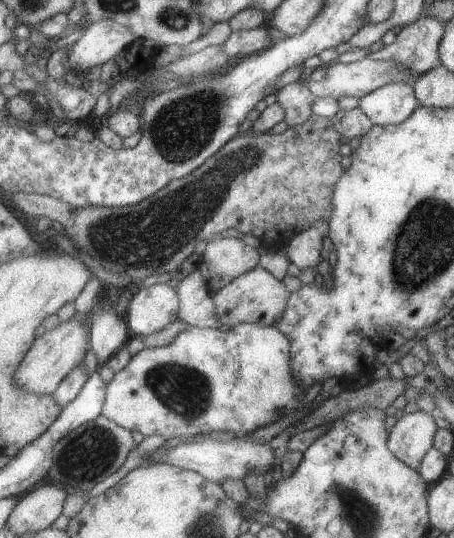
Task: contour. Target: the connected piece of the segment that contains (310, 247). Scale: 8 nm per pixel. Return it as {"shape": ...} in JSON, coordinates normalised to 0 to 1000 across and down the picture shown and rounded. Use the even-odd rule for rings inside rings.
{"shape":[[[720,411],[698,413],[667,431],[654,433],[628,457],[630,474],[639,487],[652,491],[663,502],[694,498],[707,487],[707,463],[711,442],[720,435]]]}

